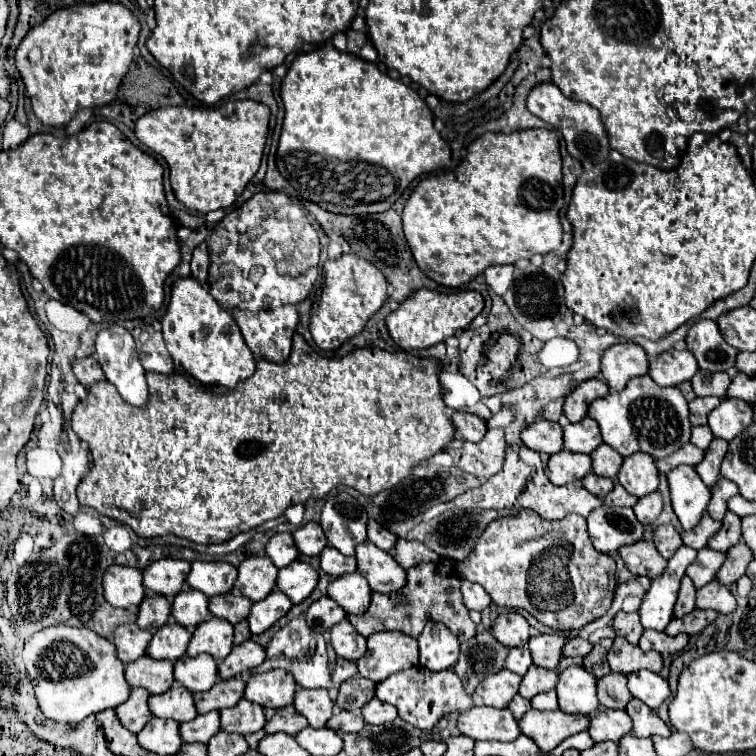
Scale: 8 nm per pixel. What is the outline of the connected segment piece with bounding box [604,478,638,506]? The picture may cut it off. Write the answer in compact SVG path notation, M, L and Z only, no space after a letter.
M614 478L614 490L608 494L608 496L604 496L604 504L606 506L634 506L636 504L636 496L632 496L632 494L628 494L620 484L618 484L618 480Z

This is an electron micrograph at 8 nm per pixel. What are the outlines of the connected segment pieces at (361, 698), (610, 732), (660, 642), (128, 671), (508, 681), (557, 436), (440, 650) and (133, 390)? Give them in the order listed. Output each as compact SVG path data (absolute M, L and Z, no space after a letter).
M354 676L352 680L346 680L336 698L336 706L342 710L354 710L358 712L370 698L374 698L376 684L372 680L366 680L362 676Z
M606 710L590 716L588 734L594 742L618 742L628 732L632 732L632 720L626 716L626 710Z
M644 630L638 646L642 650L656 650L660 654L676 654L682 652L684 646L688 644L688 636L686 634L678 634L678 636L666 636L664 632L656 632L656 630Z
M142 656L140 660L128 662L124 666L124 676L126 676L130 688L142 686L150 694L162 694L174 682L172 666L174 664L170 660L152 660L148 656Z
M500 670L500 672L496 672L496 674L488 674L488 676L480 682L480 686L476 688L474 694L478 694L486 706L506 708L508 702L512 700L512 696L518 694L520 680L522 680L522 678L516 676L514 672Z
M536 420L524 428L520 440L526 448L554 454L562 450L562 428L558 426L558 422Z
M428 622L418 636L420 666L428 670L448 670L456 664L460 654L458 638L448 632L442 622Z
M112 324L112 326L108 326L108 328L104 328L104 330L98 332L98 336L96 336L96 346L94 346L94 348L96 348L94 356L96 356L98 364L102 366L102 370L104 370L104 374L106 374L106 380L112 382L112 384L118 388L120 396L122 396L128 404L132 404L132 406L142 406L142 404L146 404L146 400L148 400L148 384L146 384L146 378L144 378L146 370L142 368L142 364L140 364L140 360L138 360L132 334L130 334L126 328L118 326L118 324Z

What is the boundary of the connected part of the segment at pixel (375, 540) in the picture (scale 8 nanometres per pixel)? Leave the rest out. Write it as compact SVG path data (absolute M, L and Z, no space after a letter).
M368 520L368 540L380 550L392 550L396 544L396 536L376 520Z

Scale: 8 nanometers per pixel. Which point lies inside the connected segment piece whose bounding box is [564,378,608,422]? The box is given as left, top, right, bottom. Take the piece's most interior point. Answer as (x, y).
(575, 406)

